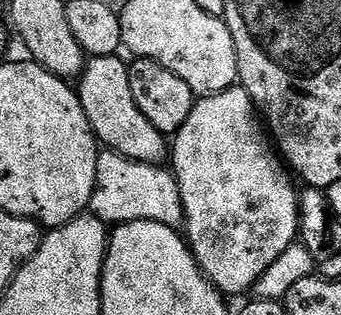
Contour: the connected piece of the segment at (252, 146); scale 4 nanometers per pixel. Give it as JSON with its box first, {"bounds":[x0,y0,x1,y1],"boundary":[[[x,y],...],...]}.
{"bounds":[169,87,301,293],"boundary":[[[232,87],[196,100],[189,119],[185,119],[179,132],[174,134],[169,161],[175,164],[173,174],[183,195],[187,237],[192,251],[199,256],[200,267],[223,293],[254,290],[261,275],[290,245],[296,244],[300,236],[301,193],[295,190],[296,182],[288,166],[273,148],[253,99],[242,87]]]}

